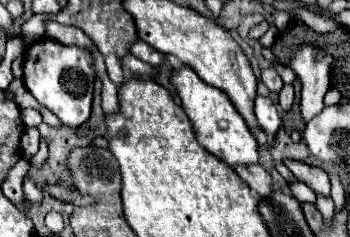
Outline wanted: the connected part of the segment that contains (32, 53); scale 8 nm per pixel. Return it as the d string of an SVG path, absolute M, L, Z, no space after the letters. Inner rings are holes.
M45 38L27 48L27 60L23 64L23 82L41 106L49 108L55 116L59 116L63 124L77 128L85 124L91 116L93 82L95 82L95 72L91 66L93 60L85 50Z

